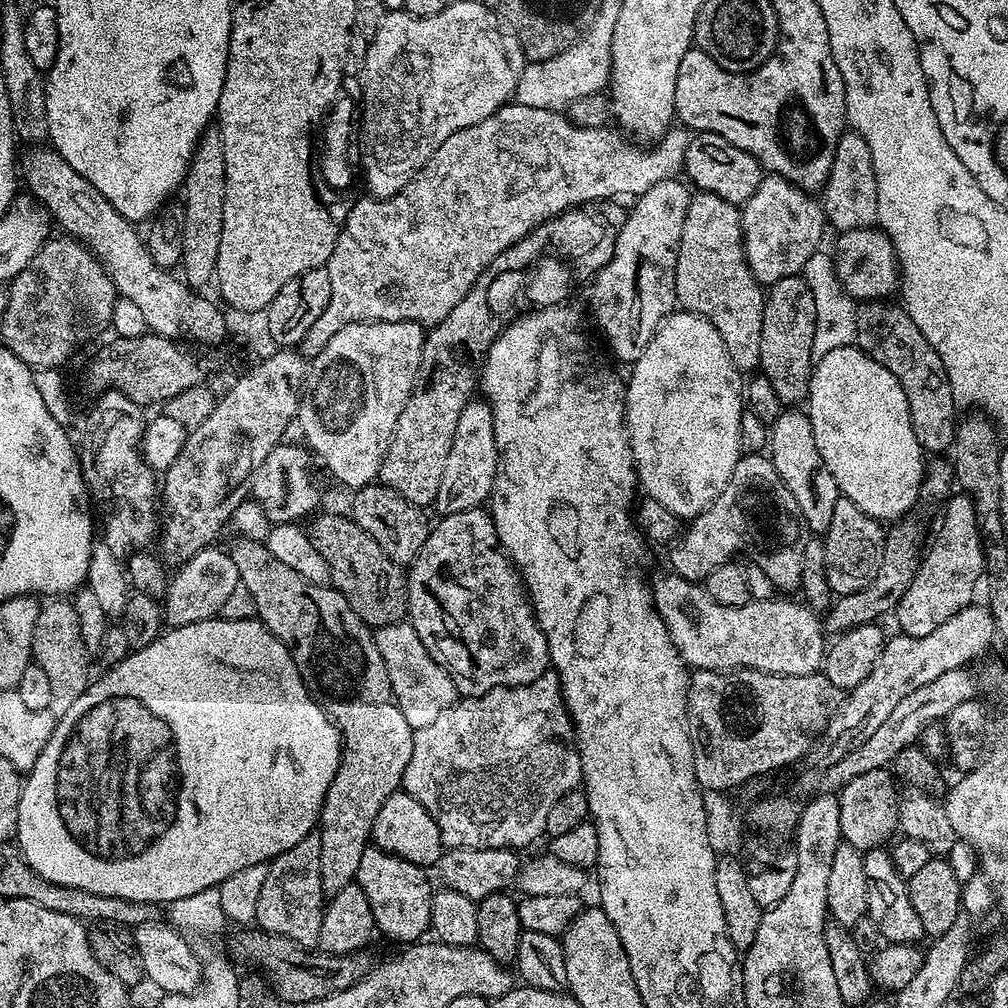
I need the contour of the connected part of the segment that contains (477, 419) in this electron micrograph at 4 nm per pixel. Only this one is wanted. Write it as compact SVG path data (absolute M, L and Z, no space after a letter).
M469 399L468 404L458 414L458 426L454 426L454 442L446 457L446 466L442 469L442 482L438 482L438 494L434 501L437 513L449 516L462 510L481 507L492 495L499 461L492 409L483 399Z

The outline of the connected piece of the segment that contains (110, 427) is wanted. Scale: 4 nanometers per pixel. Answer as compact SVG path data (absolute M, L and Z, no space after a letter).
M115 390L101 392L95 399L96 405L89 410L88 421L84 424L84 445L78 448L80 469L84 472L91 503L98 509L99 519L100 516L104 519L102 542L119 558L128 558L133 552L147 549L158 532L158 476L144 463L144 454L140 451L145 409Z

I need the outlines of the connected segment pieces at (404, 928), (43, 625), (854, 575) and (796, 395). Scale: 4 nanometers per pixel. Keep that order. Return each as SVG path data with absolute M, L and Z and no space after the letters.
M369 846L362 854L362 863L354 883L366 894L370 902L370 914L374 914L377 933L392 940L401 940L407 946L419 941L430 928L430 906L434 885L428 881L429 873L414 862L406 862L381 848Z
M52 598L41 603L40 613L34 625L32 657L50 677L50 690L57 701L67 702L81 696L88 689L88 647L82 642L82 630L78 626L78 614L71 599Z
M840 496L838 502L834 502L834 515L830 518L827 532L822 536L825 546L826 582L832 594L854 594L874 582L874 574L878 574L878 565L882 562L885 535L881 523L858 510L858 506L850 502L850 498Z
M803 275L782 278L771 284L764 298L759 371L769 380L781 405L800 406L807 401L814 367L815 333L814 294Z

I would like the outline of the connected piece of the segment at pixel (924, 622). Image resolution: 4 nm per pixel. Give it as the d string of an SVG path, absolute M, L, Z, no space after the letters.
M952 494L947 497L944 506L936 537L919 557L910 590L902 594L894 609L896 624L900 627L897 629L906 636L926 638L926 634L938 630L946 618L954 618L954 614L975 601L972 599L976 596L976 587L979 589L982 584L983 543L980 541L978 518L975 517L975 502L968 495Z

